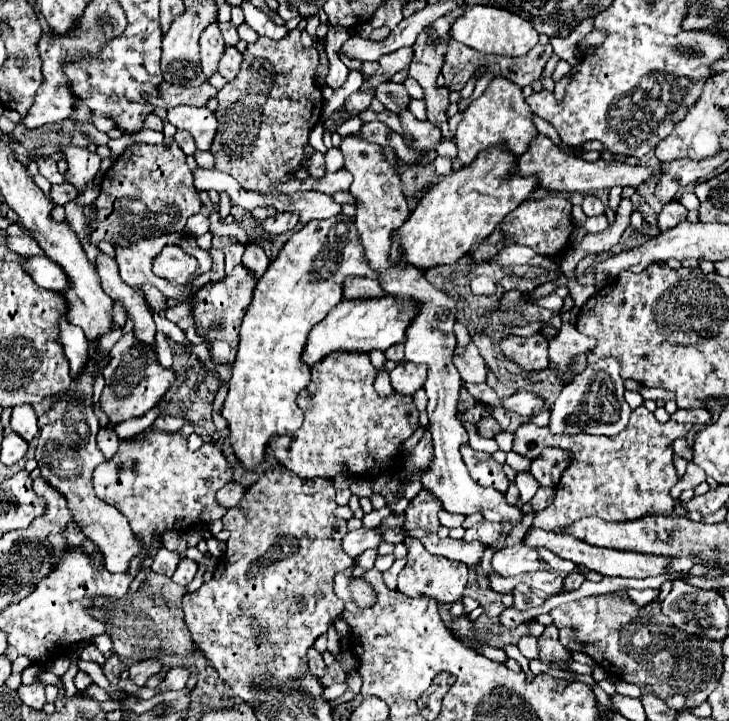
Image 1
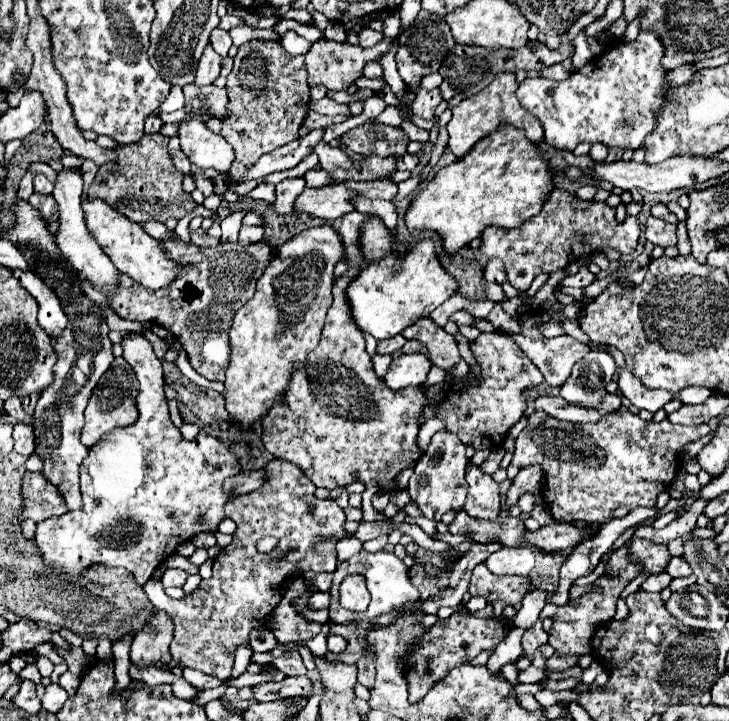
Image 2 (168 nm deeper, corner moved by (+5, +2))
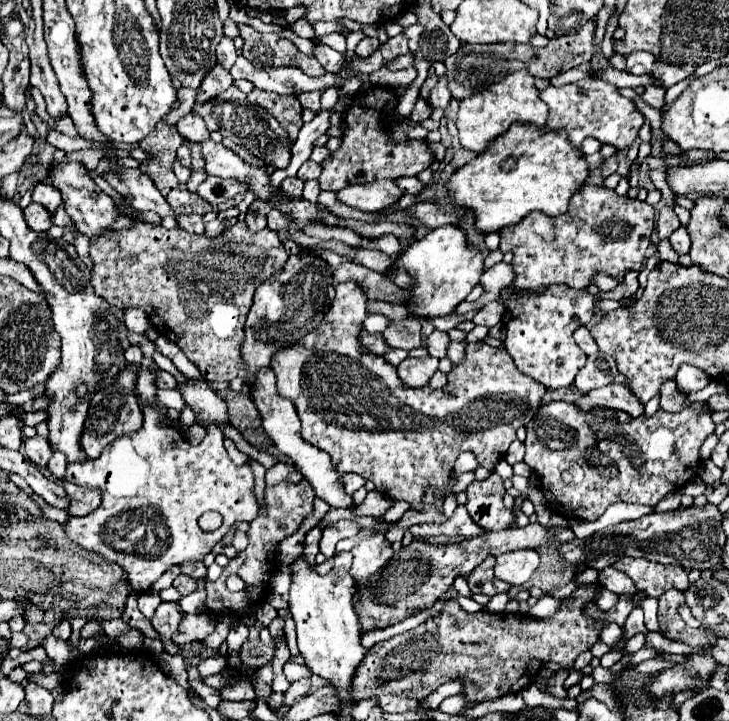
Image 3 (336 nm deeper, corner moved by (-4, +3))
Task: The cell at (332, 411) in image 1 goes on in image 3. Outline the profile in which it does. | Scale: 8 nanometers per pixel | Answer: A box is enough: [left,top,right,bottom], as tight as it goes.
[270,281,546,513]

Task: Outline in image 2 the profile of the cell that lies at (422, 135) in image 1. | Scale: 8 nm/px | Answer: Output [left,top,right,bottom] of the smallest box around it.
[413,88,441,120]

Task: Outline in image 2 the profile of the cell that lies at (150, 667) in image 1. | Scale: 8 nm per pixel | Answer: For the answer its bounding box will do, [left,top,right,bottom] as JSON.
[131,612,173,668]

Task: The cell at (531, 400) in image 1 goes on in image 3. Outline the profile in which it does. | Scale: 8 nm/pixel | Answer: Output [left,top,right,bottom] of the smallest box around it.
[578,383,644,417]

